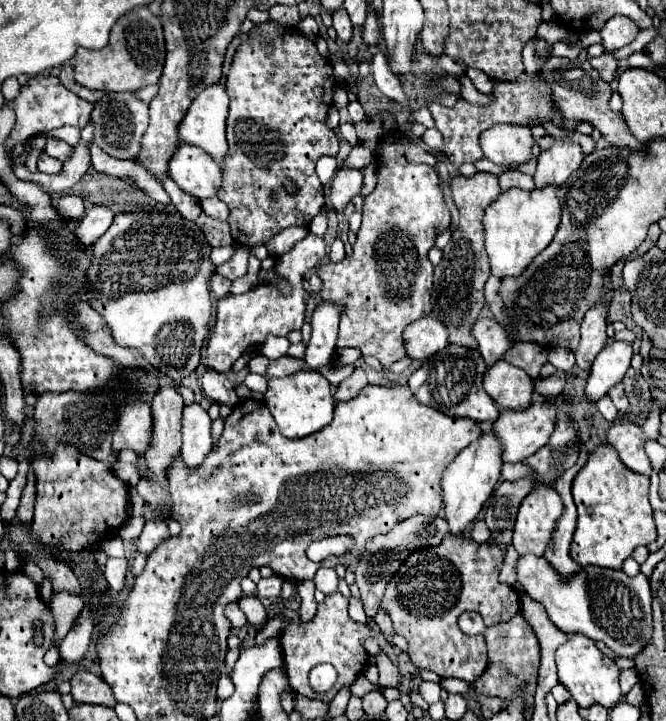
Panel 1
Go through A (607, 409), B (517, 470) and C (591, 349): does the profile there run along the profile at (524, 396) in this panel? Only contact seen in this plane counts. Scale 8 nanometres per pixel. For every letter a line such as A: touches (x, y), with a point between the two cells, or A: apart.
A: apart
B: apart
C: apart

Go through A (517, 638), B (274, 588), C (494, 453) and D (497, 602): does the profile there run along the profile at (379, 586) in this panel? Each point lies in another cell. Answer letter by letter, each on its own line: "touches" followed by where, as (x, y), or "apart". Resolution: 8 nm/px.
A: apart
B: apart
C: touches (447, 525)
D: touches (403, 562)

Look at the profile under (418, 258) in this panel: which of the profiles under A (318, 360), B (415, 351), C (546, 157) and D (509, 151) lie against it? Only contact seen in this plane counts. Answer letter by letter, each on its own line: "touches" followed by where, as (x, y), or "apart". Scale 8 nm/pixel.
A: touches (339, 317)
B: touches (406, 327)
C: apart
D: apart

